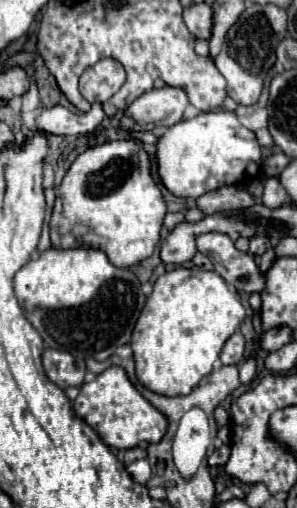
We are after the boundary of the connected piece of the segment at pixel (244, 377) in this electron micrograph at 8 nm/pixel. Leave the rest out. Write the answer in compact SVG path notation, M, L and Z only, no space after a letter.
M255 354L239 364L239 380L241 384L249 384L255 376Z

